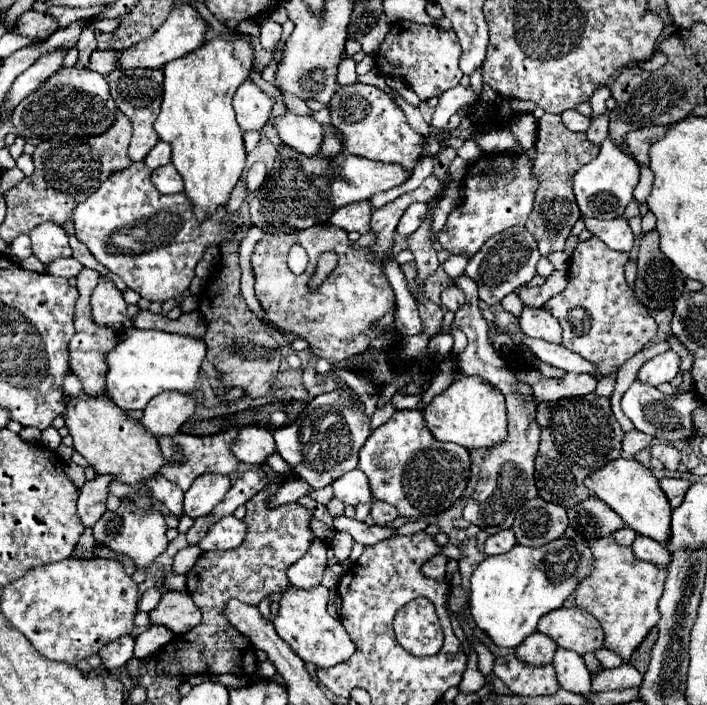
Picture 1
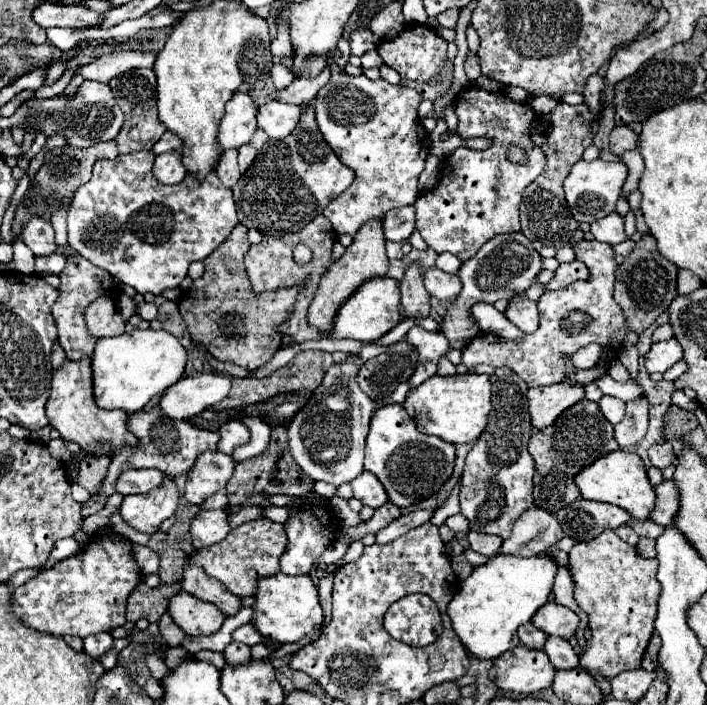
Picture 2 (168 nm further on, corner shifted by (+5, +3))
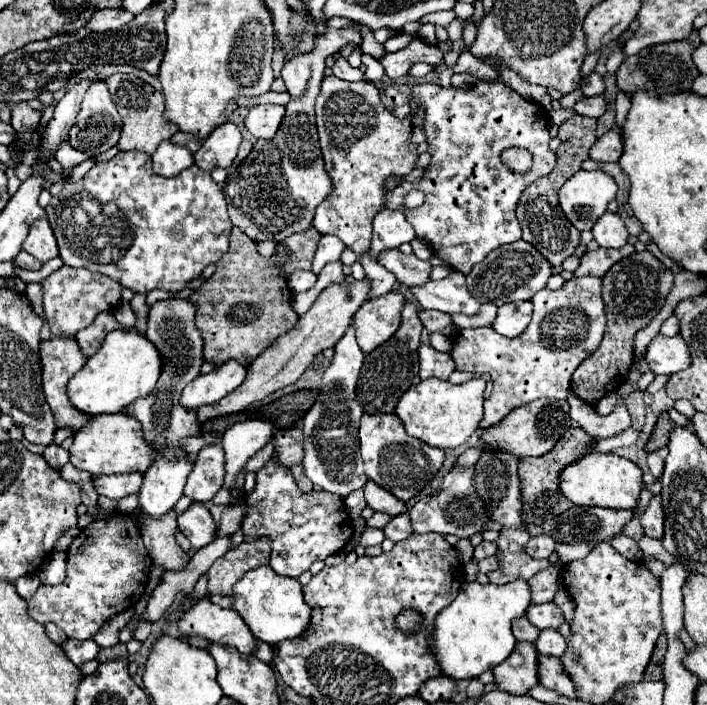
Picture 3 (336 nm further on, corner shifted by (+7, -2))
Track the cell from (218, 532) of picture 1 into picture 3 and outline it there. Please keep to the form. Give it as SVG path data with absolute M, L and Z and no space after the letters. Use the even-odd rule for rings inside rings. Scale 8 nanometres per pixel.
M192 502L190 508L178 516L178 528L184 532L184 536L192 542L196 550L216 540L218 532L212 514L200 502Z

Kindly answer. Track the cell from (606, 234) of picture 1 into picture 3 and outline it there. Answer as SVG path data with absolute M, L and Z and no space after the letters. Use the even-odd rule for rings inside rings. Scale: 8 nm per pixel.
M606 212L598 218L598 222L592 228L592 234L602 248L622 248L628 238L624 222L618 214L612 212Z

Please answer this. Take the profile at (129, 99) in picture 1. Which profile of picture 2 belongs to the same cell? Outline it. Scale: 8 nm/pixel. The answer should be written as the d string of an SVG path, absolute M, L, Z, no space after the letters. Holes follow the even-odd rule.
M134 69L126 71L114 81L110 81L110 87L116 95L116 101L120 109L124 111L124 125L120 133L116 135L116 145L120 153L132 153L138 149L152 149L154 143L162 137L166 127L158 119L158 109L156 109L156 75L152 69Z

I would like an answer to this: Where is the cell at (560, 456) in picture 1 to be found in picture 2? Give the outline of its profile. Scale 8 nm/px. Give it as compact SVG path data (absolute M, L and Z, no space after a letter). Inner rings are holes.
M582 399L578 405L572 405L558 417L550 429L544 429L542 433L534 433L528 445L528 451L536 463L534 473L534 505L556 513L558 509L570 505L580 497L578 487L574 485L576 473L580 473L586 465L594 463L598 457L620 449L614 439L612 425L604 419L604 415L598 409L598 403L592 403L588 399Z

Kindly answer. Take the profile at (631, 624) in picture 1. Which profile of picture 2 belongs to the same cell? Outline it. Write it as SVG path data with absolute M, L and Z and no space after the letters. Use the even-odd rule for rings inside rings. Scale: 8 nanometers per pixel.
M612 529L602 531L596 539L576 543L570 551L568 569L574 579L574 599L588 615L588 623L592 629L592 639L586 641L580 653L580 667L602 675L602 677L616 677L622 671L638 669L648 647L648 641L654 633L654 619L656 619L656 599L658 599L658 559L644 559L638 555L636 547L626 545Z

